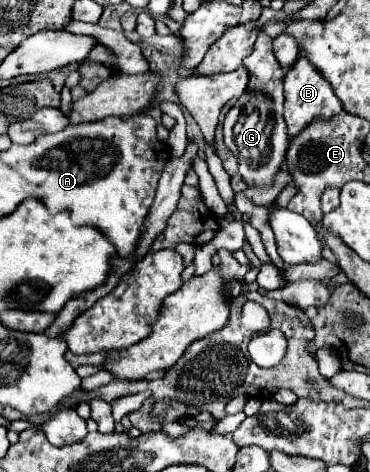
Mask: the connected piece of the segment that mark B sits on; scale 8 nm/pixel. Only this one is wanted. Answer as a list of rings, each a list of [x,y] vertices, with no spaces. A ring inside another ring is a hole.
[[[299,49],[297,61],[287,69],[287,75],[285,75],[285,121],[287,121],[289,139],[295,137],[295,133],[299,133],[299,129],[303,129],[303,125],[311,123],[315,117],[319,115],[331,117],[341,111],[341,101],[335,95],[331,83],[319,73],[315,65],[311,65],[311,61],[305,55],[307,53]]]

